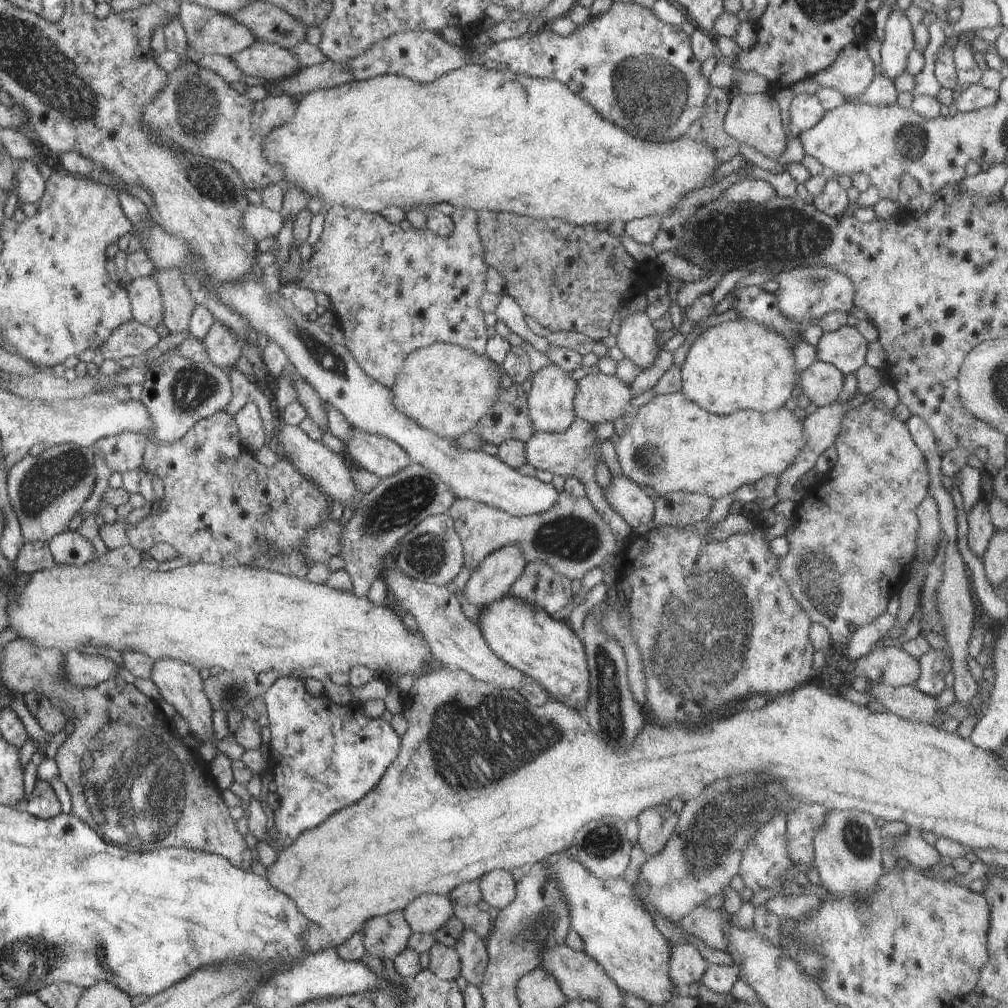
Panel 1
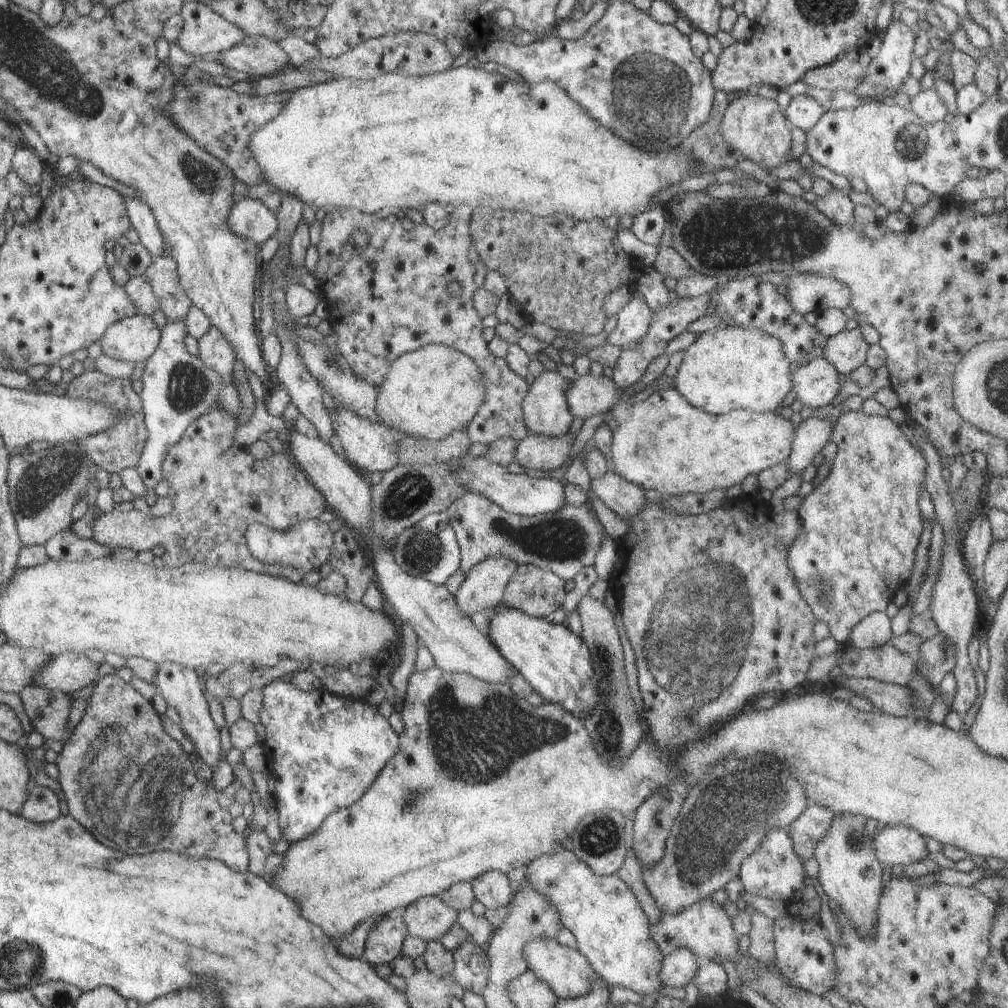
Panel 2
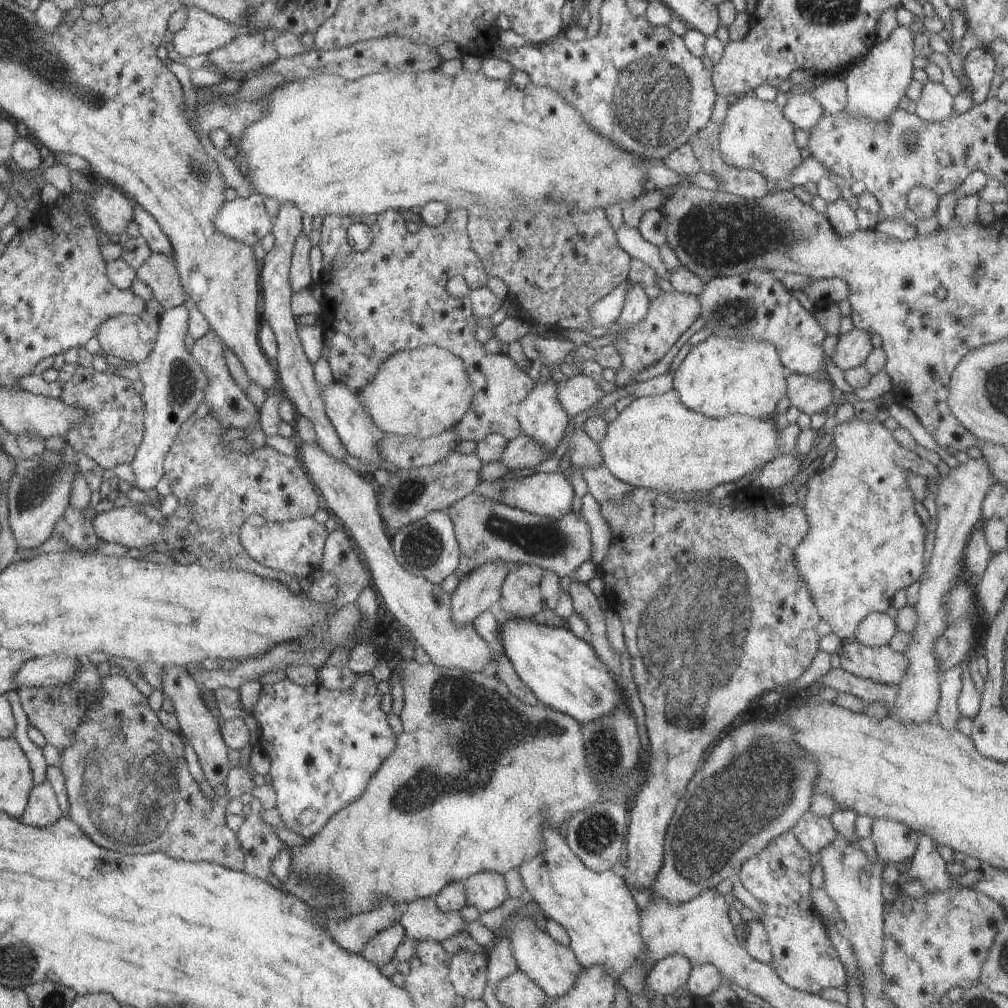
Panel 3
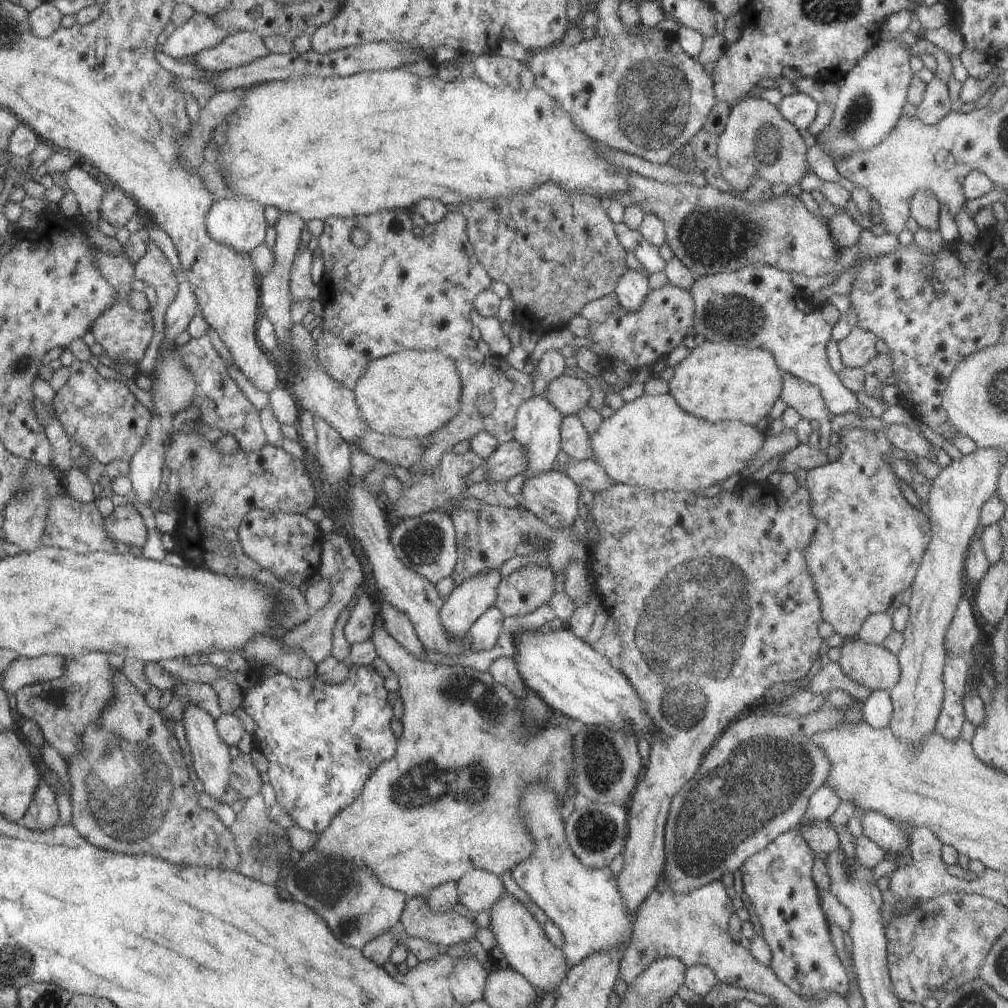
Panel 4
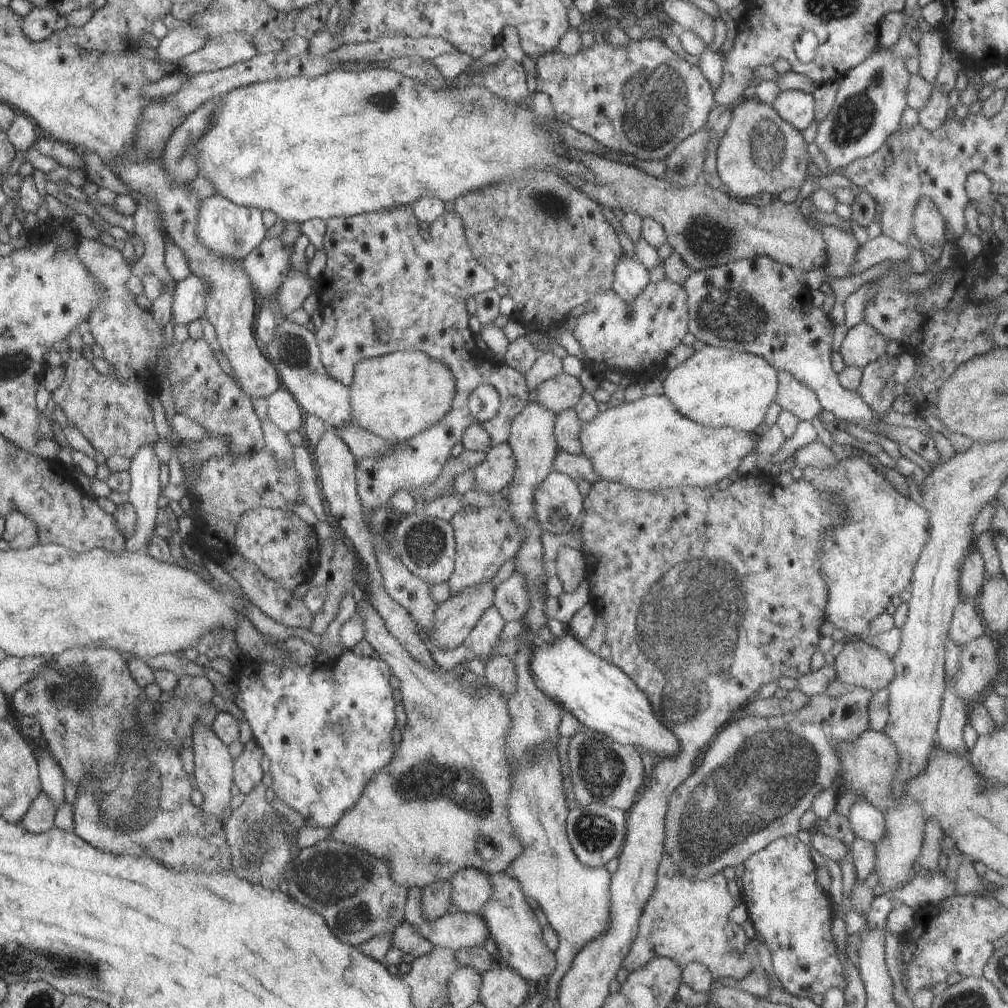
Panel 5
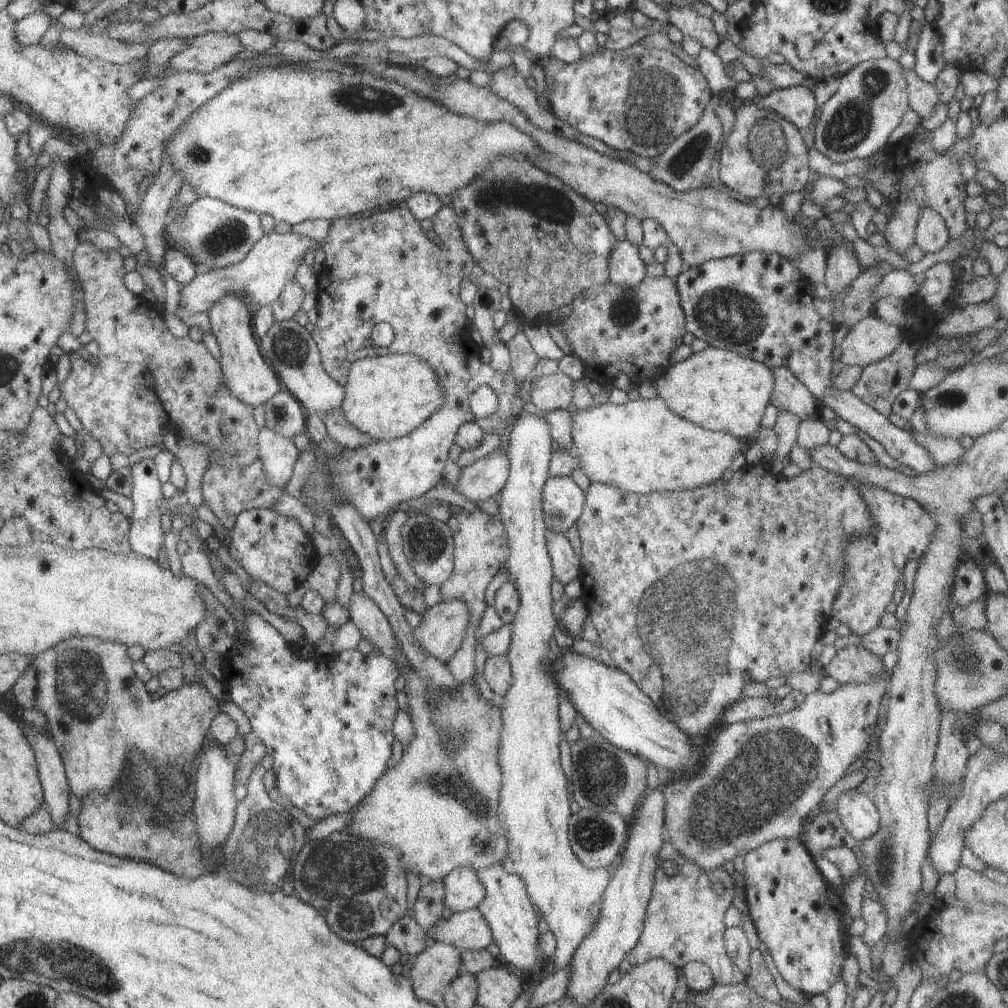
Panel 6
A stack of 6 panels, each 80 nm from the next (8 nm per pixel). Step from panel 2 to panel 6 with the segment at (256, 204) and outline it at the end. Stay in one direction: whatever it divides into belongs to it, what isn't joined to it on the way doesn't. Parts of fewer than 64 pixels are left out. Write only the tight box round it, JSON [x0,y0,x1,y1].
[166,197,265,275]

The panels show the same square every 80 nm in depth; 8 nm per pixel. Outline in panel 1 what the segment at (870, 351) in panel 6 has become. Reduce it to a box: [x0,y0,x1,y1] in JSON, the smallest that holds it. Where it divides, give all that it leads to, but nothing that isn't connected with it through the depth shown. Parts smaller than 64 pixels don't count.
[815,324,867,375]

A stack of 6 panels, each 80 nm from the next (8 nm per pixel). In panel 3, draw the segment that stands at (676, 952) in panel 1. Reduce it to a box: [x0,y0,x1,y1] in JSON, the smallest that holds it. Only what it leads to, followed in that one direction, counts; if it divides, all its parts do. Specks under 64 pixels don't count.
[642,954,693,998]

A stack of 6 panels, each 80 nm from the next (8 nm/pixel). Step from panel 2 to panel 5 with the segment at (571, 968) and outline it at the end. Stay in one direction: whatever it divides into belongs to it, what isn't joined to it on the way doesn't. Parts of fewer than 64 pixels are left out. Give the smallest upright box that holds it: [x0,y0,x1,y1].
[481,873,557,982]

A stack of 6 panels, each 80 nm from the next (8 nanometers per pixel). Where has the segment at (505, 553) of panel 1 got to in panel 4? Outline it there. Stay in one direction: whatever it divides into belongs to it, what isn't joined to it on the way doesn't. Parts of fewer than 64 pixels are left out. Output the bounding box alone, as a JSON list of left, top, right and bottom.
[439,569,501,639]

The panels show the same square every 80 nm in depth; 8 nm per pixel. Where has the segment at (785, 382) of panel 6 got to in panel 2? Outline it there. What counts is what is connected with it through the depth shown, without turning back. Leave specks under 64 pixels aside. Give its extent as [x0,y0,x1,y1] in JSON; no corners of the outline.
[792,357,841,410]

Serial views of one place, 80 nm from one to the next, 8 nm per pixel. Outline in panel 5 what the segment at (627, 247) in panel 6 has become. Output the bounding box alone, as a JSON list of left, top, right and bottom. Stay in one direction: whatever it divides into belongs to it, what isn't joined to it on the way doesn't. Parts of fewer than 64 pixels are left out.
[612,254,649,302]

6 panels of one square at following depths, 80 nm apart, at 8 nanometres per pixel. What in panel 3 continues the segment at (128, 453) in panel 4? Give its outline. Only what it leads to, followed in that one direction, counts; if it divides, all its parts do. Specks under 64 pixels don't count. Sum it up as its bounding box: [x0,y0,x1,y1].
[59,364,145,471]

